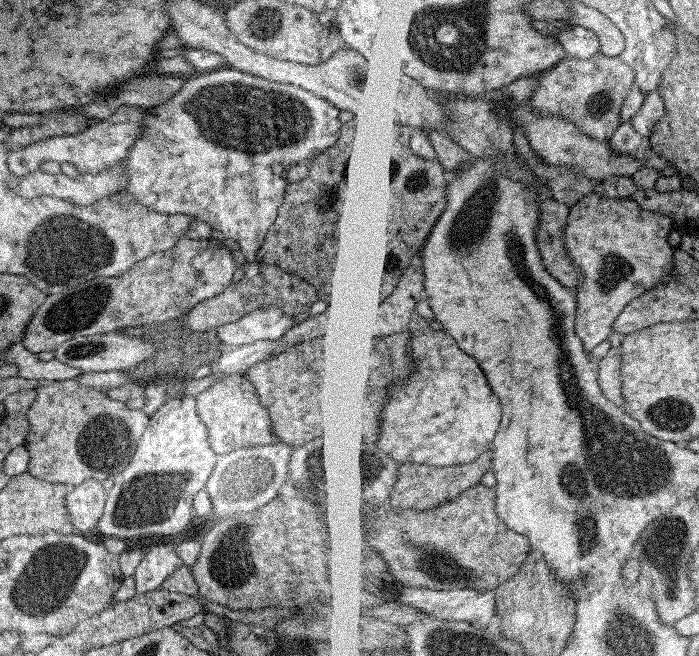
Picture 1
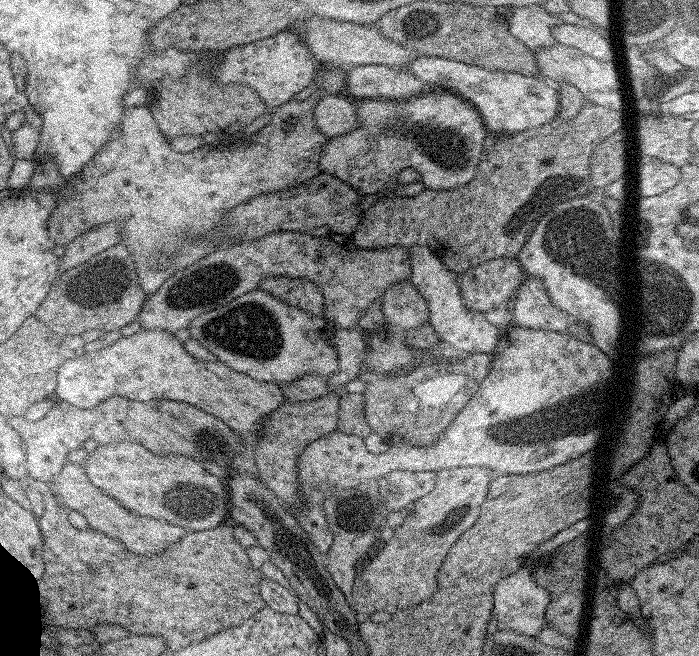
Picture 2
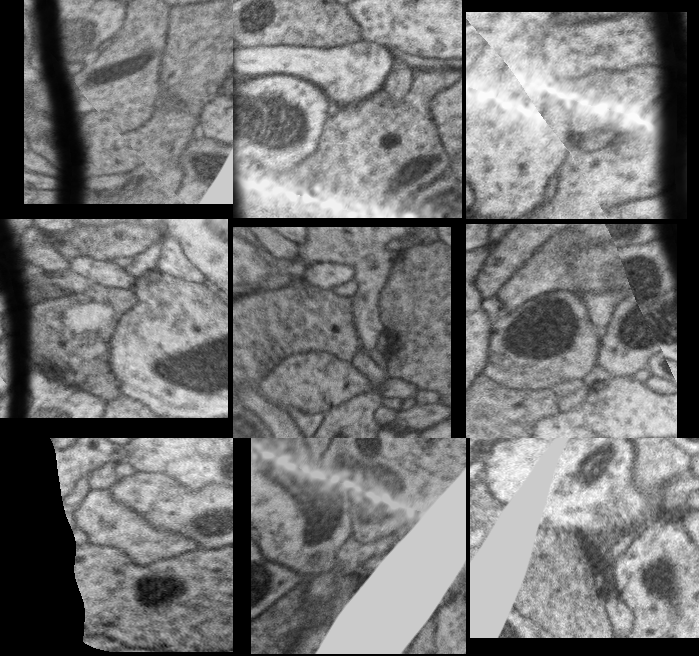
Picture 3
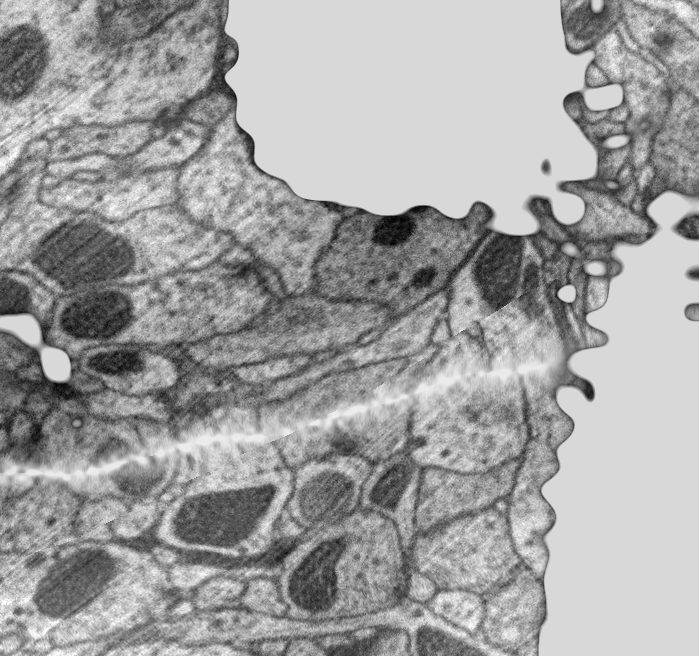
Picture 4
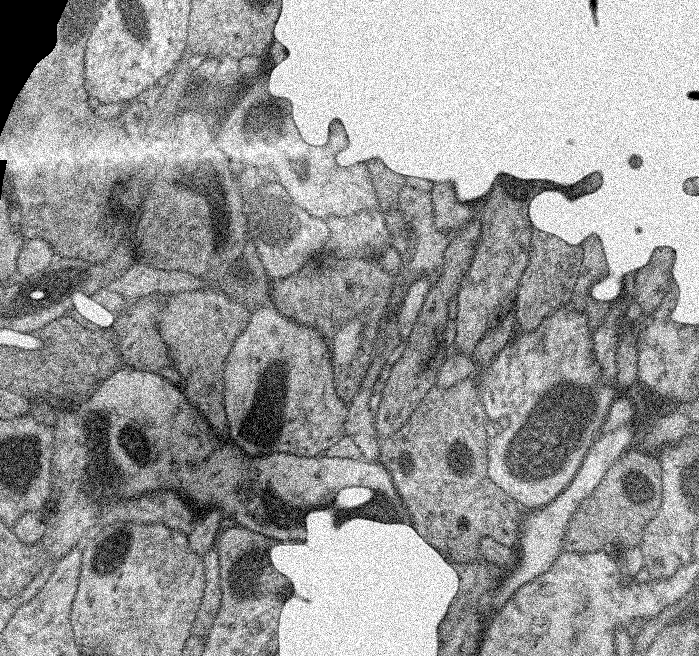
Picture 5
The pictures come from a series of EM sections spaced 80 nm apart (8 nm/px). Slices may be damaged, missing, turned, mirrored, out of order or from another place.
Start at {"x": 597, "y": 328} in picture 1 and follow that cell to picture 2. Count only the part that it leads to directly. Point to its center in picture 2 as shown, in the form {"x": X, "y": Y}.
{"x": 647, "y": 281}

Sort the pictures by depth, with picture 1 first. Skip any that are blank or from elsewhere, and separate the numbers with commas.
1, 4, 5, 3, 2

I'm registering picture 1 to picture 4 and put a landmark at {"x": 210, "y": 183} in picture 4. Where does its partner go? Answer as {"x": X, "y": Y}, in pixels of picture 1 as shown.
{"x": 167, "y": 165}

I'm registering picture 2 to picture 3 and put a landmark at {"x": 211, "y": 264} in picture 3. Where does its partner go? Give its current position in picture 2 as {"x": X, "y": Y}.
{"x": 569, "y": 304}

